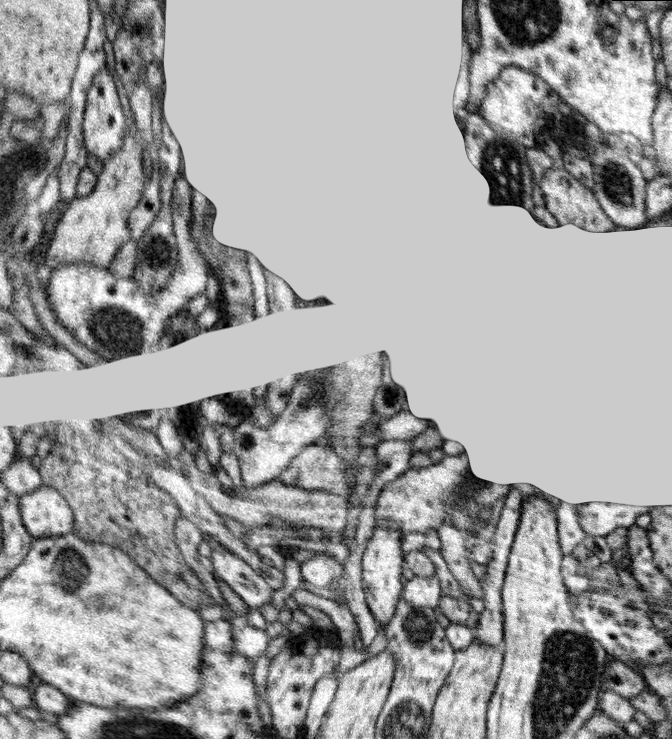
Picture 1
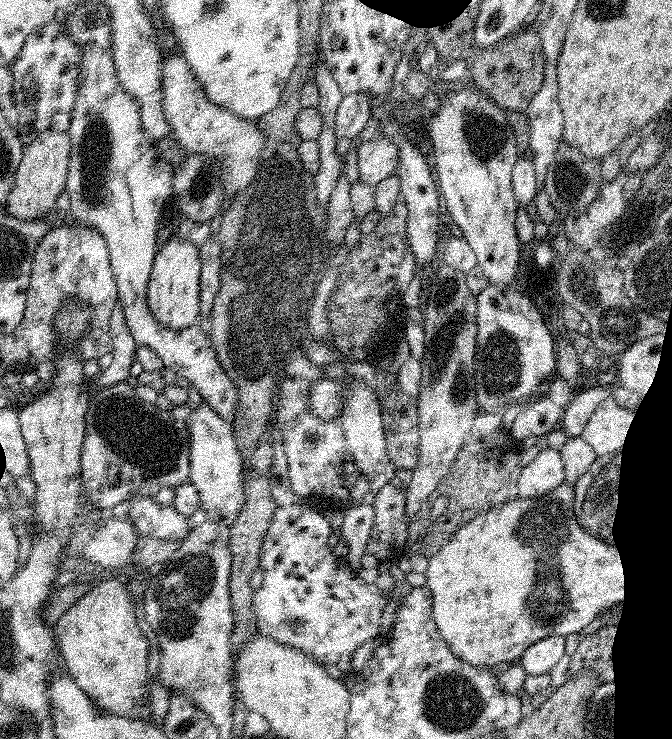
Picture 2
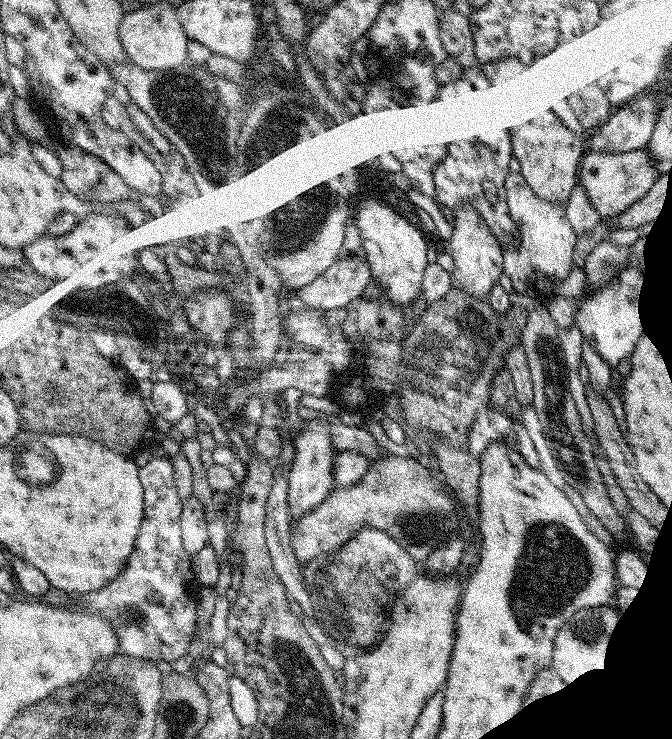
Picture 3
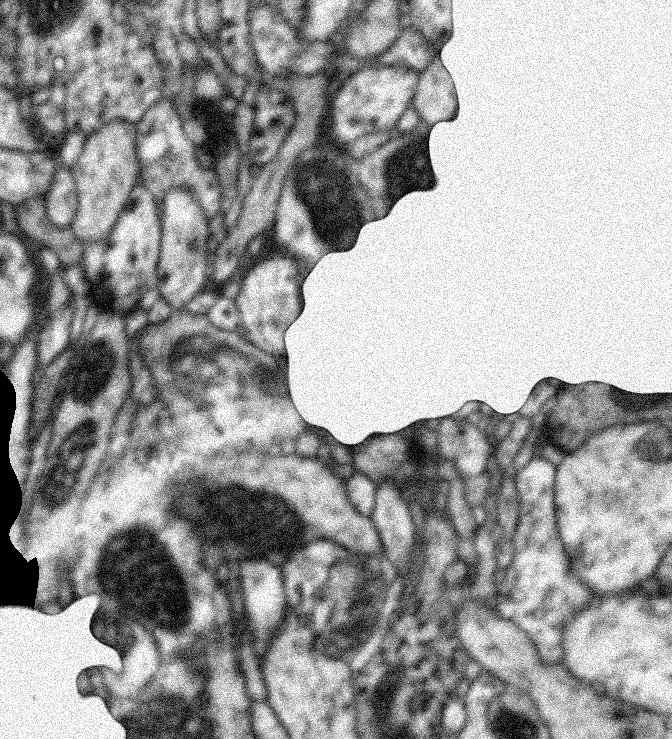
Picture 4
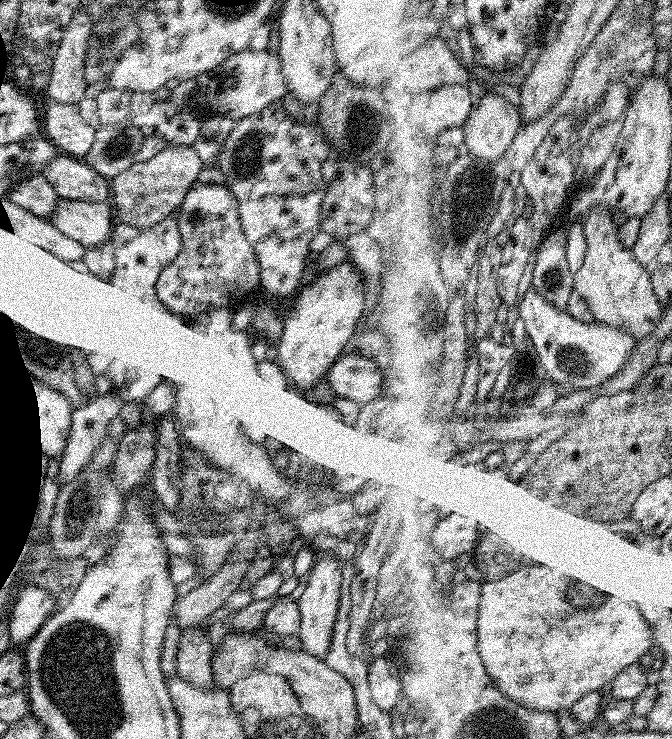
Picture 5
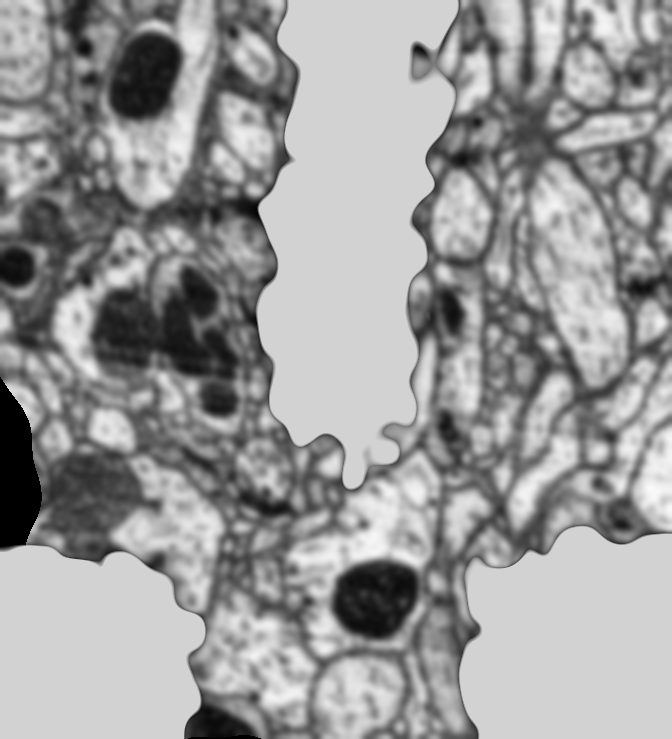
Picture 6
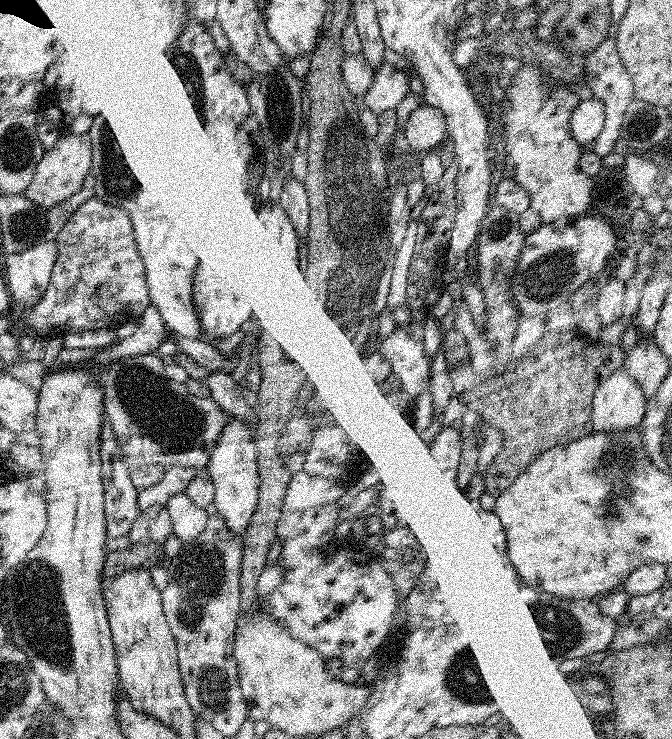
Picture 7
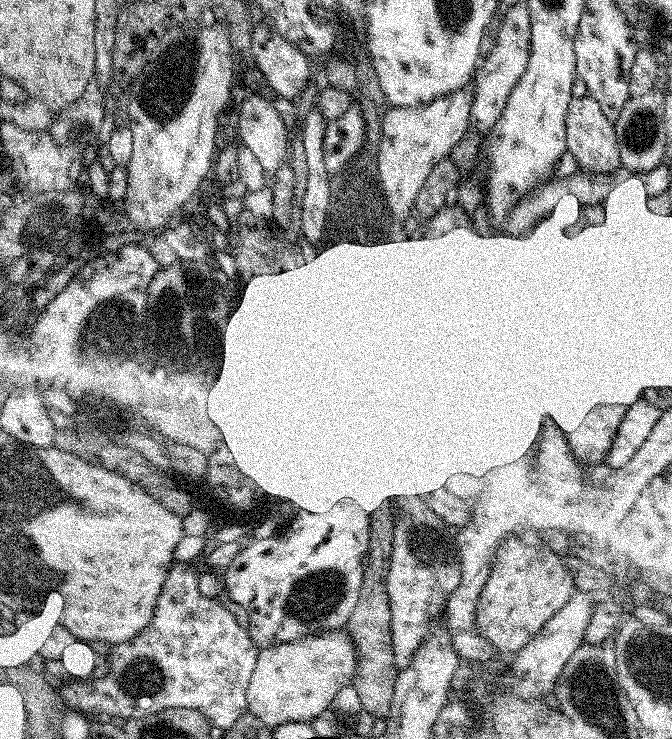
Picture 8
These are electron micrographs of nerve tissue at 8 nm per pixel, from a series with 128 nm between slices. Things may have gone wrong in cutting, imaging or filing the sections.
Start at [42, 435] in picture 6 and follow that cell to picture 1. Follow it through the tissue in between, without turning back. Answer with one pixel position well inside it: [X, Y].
[20, 478]

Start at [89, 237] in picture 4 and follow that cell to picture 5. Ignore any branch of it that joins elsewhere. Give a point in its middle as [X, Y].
[145, 193]

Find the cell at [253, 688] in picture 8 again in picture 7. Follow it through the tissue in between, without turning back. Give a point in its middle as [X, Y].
[283, 683]

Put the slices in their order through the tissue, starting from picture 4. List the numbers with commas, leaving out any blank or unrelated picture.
4, 3, 5, 1, 7, 2, 8, 6

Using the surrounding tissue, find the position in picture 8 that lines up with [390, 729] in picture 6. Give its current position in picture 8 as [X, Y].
[312, 726]

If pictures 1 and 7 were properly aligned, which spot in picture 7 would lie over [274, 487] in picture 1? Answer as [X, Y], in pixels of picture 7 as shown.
[387, 378]

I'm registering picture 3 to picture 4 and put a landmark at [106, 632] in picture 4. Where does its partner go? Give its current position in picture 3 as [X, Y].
[590, 618]

